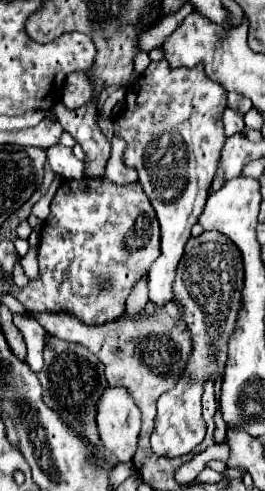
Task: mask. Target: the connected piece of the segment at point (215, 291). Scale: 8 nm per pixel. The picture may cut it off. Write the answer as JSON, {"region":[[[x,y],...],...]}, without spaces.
{"region":[[[204,231],[200,237],[192,237],[186,243],[184,257],[176,269],[174,301],[182,307],[182,321],[192,335],[192,353],[180,381],[174,389],[158,399],[156,427],[152,433],[152,451],[164,457],[182,457],[194,451],[204,439],[206,425],[202,419],[200,397],[204,393],[204,381],[216,381],[224,375],[228,359],[228,337],[236,327],[244,287],[244,265],[240,251],[228,237],[218,231]]]}

